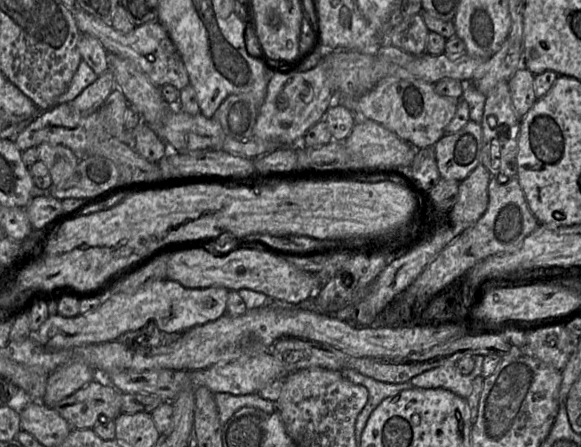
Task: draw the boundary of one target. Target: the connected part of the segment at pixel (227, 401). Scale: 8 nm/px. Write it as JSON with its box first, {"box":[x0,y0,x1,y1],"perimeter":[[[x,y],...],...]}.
{"box":[214,392,276,426],"perimeter":[[[225,392],[215,393],[214,400],[218,409],[221,426],[223,426],[236,411],[243,407],[255,407],[268,414],[276,410],[275,403],[263,399],[257,393],[248,395],[232,395]]]}

